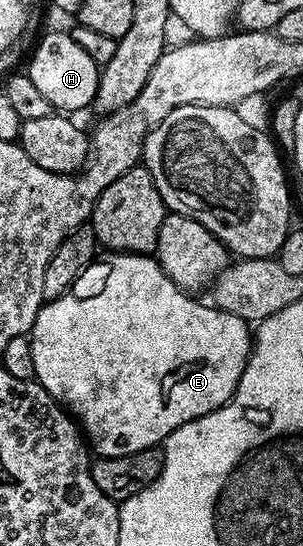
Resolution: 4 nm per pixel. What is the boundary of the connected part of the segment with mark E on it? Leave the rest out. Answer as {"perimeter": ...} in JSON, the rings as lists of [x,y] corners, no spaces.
{"perimeter":[[[116,252],[107,254],[104,260],[96,258],[73,282],[73,286],[68,292],[61,294],[55,300],[46,301],[39,309],[35,325],[31,327],[29,333],[33,346],[35,379],[54,400],[59,401],[64,409],[78,421],[90,447],[94,451],[96,448],[96,453],[99,456],[133,454],[137,450],[162,445],[167,436],[173,434],[173,430],[177,430],[188,424],[189,421],[201,418],[230,402],[231,395],[237,390],[237,386],[241,382],[241,374],[245,370],[247,360],[251,357],[253,332],[248,321],[237,318],[237,314],[222,312],[221,309],[210,303],[207,304],[202,304],[199,298],[196,298],[192,293],[178,288],[165,274],[165,270],[159,265],[159,261],[154,255],[138,252]]]}

